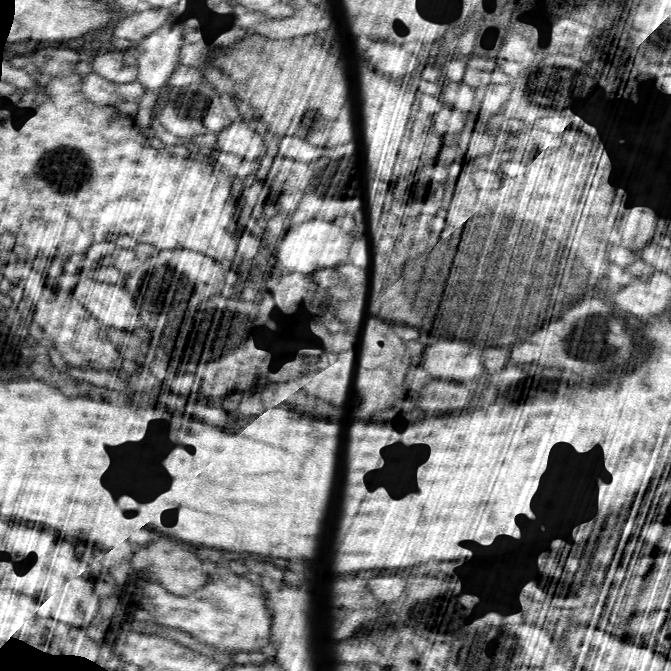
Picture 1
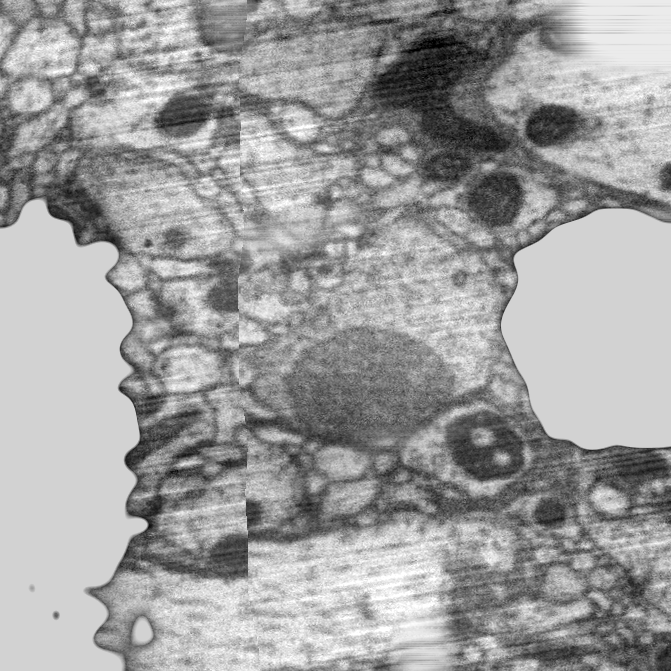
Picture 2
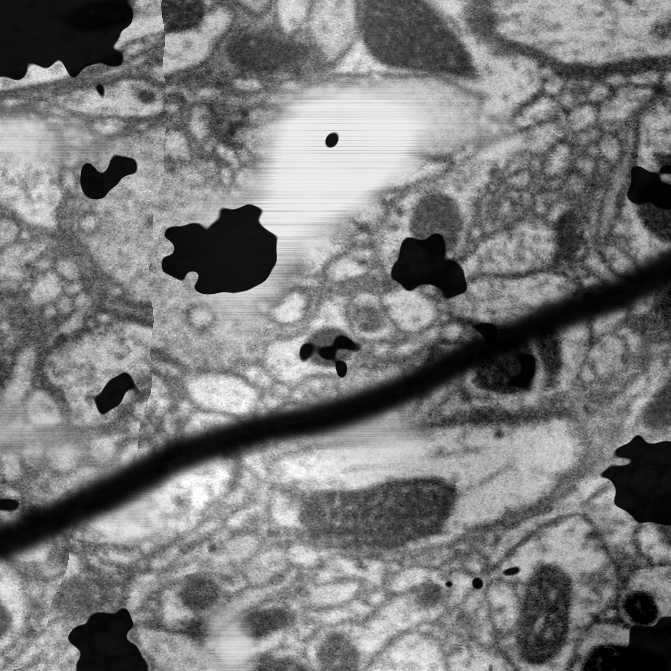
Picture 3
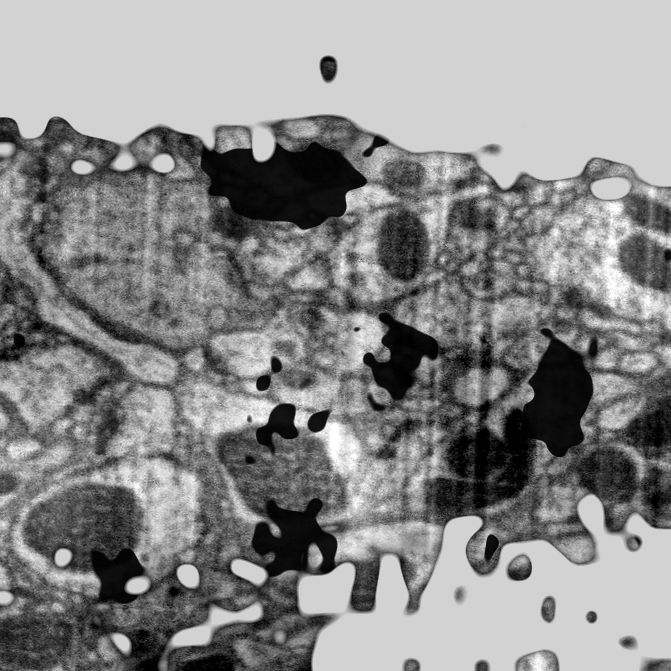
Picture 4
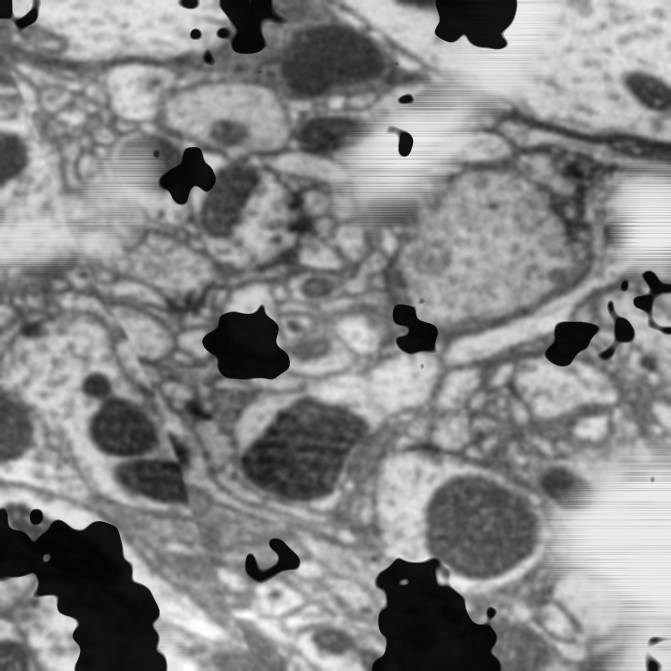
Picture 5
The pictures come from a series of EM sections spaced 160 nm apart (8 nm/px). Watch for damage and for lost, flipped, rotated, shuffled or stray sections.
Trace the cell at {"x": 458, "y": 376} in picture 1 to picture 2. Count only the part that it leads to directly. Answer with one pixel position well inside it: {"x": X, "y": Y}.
{"x": 339, "y": 464}

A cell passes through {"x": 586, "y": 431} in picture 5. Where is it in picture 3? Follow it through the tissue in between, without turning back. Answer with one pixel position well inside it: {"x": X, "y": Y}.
{"x": 40, "y": 409}

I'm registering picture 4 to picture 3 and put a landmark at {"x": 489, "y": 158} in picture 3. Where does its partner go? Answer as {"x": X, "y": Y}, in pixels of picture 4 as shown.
{"x": 473, "y": 197}

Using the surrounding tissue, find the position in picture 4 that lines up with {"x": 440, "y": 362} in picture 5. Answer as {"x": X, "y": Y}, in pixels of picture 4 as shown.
{"x": 159, "y": 368}

